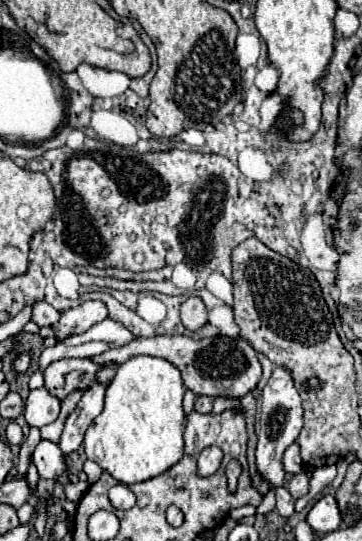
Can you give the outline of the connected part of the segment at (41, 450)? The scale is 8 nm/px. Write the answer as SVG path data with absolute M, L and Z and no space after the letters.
M41 440L37 444L33 452L33 462L41 478L57 478L67 472L65 454L61 454L61 448L51 440Z

